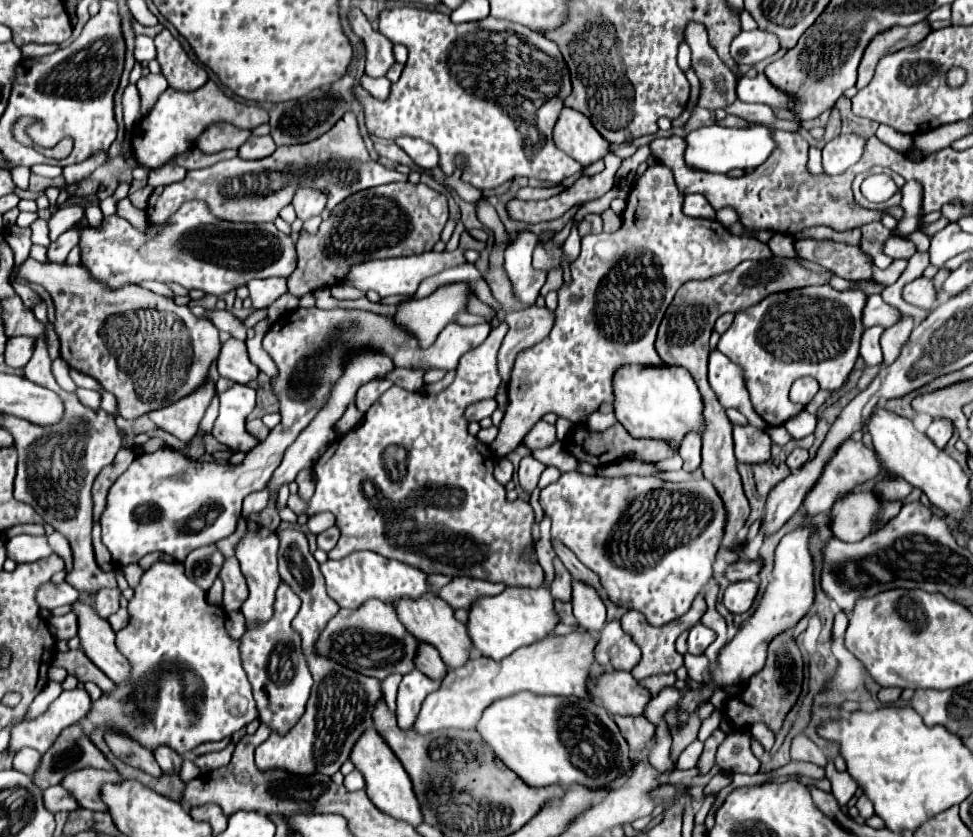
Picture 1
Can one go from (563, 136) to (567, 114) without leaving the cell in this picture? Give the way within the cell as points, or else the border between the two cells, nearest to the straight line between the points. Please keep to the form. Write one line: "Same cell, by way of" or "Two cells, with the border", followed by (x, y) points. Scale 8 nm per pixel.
Same cell, by way of (572, 127)

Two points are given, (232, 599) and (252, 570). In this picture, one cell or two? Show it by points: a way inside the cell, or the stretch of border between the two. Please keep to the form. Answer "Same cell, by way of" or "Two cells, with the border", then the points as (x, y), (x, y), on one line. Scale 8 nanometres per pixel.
Two cells, with the border (235, 556), (239, 562), (241, 573), (246, 579), (246, 586), (248, 586), (248, 597), (243, 603), (241, 610)

